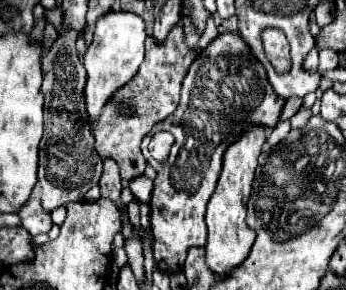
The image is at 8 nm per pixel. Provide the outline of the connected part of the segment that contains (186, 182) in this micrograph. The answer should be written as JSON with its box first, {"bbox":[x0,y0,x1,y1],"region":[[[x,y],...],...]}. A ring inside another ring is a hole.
{"bbox":[142,32,286,268],"region":[[[238,32],[218,34],[198,52],[182,82],[182,98],[176,112],[158,122],[142,140],[142,154],[156,170],[150,198],[150,228],[158,268],[182,268],[188,248],[206,244],[204,212],[216,188],[226,148],[252,126],[274,128],[284,104],[286,100],[274,92],[264,66],[252,56]],[[160,130],[168,130],[176,138],[166,162],[156,162],[148,152],[150,136]]]}

